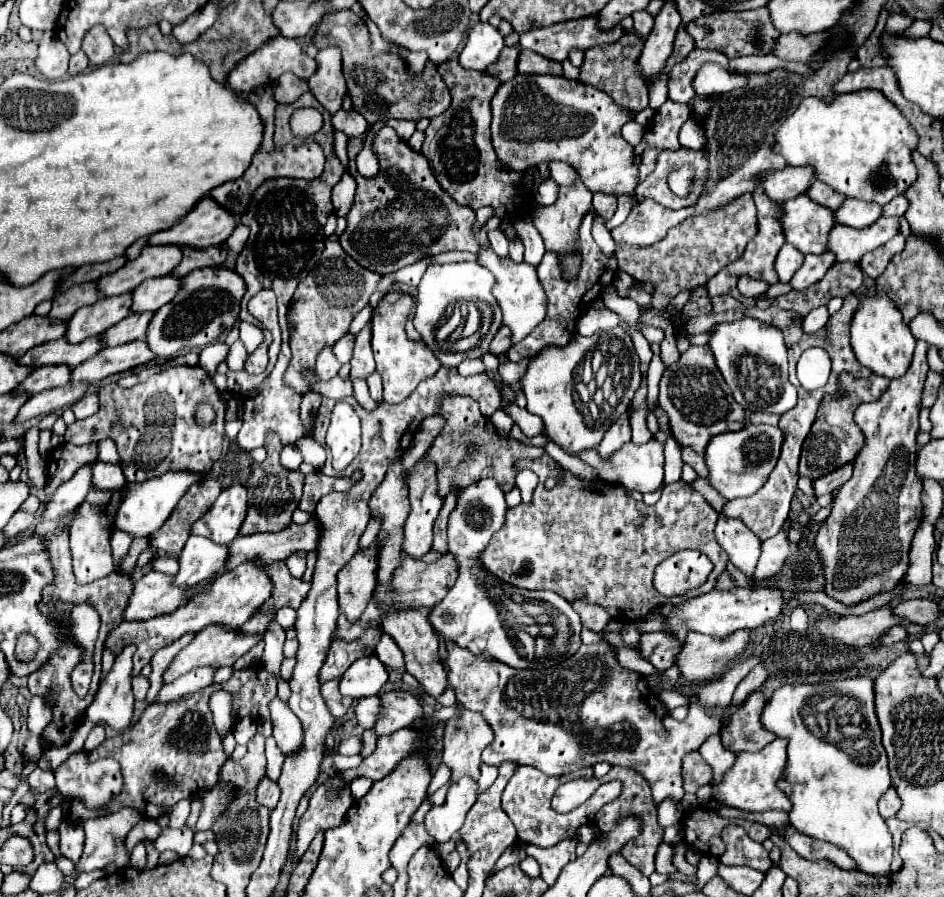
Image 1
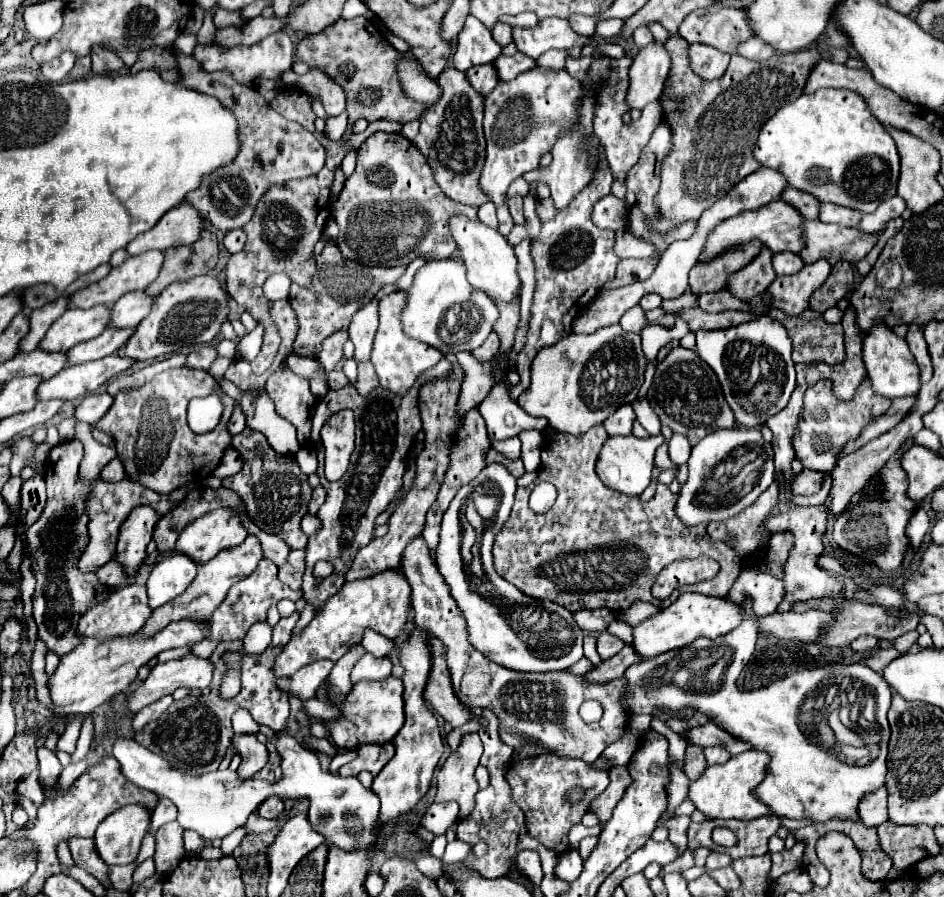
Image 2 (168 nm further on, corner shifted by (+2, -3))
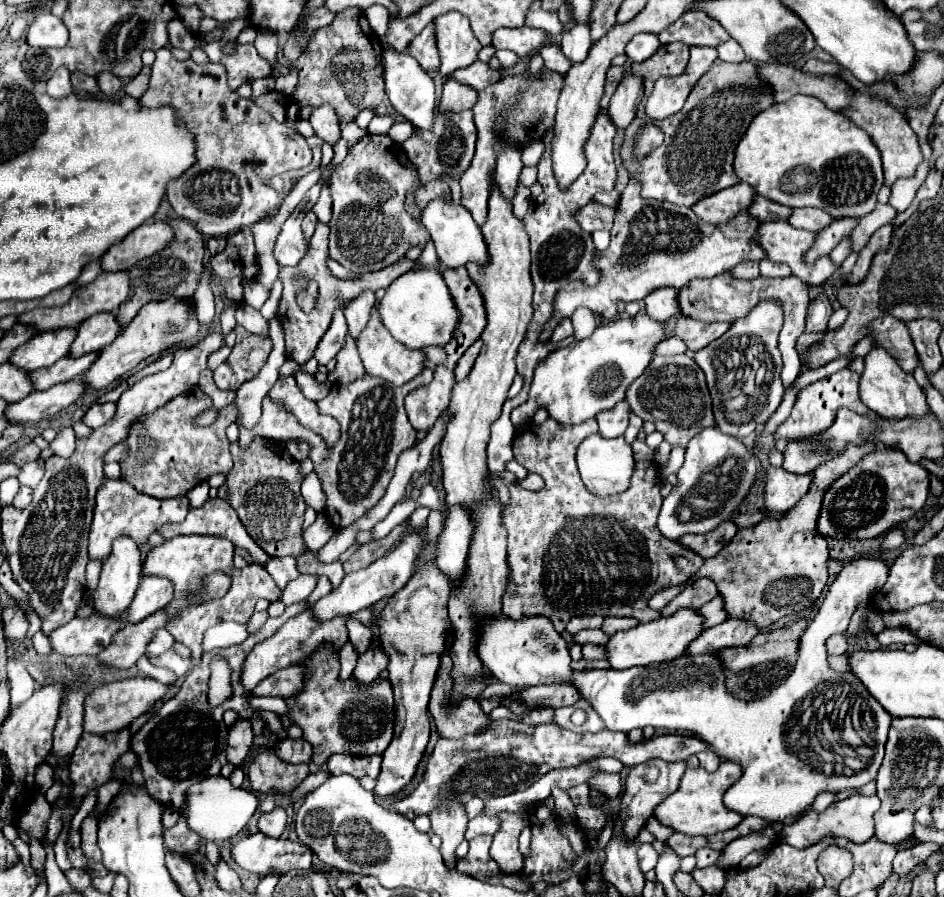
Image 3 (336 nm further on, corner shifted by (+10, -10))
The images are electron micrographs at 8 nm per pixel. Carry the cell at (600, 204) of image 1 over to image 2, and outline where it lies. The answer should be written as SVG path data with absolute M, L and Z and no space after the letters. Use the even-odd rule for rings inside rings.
M614 195L602 197L592 211L592 221L600 229L624 229L626 227L626 205Z

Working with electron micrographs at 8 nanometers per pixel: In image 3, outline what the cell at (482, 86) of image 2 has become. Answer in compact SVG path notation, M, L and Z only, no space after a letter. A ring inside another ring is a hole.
M448 80L444 90L442 90L442 100L440 100L440 112L462 112L470 110L476 102L478 94L472 88L466 88L458 84L456 80Z

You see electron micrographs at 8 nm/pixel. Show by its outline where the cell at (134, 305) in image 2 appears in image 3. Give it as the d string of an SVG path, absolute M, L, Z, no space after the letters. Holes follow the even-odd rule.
M102 312L96 314L88 320L84 320L76 328L76 340L70 346L68 356L78 358L90 352L100 352L104 346L108 346L118 334L120 334L120 324L116 322L112 312Z

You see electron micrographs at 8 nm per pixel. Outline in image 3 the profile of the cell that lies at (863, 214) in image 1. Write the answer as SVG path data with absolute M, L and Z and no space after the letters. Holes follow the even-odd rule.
M794 208L788 222L794 228L818 232L820 228L826 228L832 222L832 216L828 216L828 212L824 212L820 208Z

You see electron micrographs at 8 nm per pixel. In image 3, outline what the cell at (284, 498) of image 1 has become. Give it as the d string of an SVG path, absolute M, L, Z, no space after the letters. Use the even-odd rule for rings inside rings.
M256 438L246 450L240 450L240 446L234 442L230 446L230 454L234 460L232 470L226 474L226 482L218 488L218 498L228 500L228 504L238 512L238 518L242 520L246 532L252 536L252 540L268 554L268 556L302 556L306 552L306 544L302 540L302 520L306 502L300 494L300 484L304 476L300 474L300 462L296 462L286 446L276 440L264 440Z

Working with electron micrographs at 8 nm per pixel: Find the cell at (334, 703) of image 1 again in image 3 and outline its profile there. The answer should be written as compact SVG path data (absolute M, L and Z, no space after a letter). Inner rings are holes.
M344 644L344 648L340 648L340 662L342 662L342 670L340 670L340 678L350 678L352 670L356 668L356 660L358 660L358 654L356 654L356 648L352 644Z

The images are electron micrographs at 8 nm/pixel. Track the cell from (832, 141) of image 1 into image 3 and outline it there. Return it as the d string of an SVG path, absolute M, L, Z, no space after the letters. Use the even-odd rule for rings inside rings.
M794 96L788 102L772 104L772 108L756 114L736 146L734 172L742 182L750 184L758 196L790 208L816 206L834 218L862 218L872 212L876 208L876 196L884 184L880 152L872 138L868 138L862 128L852 124L850 118L840 112L832 112L812 96Z

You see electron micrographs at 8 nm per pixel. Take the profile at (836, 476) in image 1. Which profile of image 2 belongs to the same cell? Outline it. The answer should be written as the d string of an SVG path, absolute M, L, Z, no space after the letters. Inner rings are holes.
M804 469L800 475L794 475L794 479L790 479L792 483L792 493L794 495L816 495L822 489L826 475L824 473L816 473L816 471L808 471Z

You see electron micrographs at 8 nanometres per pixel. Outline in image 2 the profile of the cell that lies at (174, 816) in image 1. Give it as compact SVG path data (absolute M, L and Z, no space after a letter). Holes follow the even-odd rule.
M172 821L156 831L156 871L158 873L170 873L178 861L184 857L184 843L182 843L182 827L178 821Z

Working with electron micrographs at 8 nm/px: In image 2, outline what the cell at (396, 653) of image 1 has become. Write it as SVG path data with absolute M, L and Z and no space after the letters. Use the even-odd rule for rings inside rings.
M366 629L362 645L364 645L364 649L368 653L372 653L376 657L388 657L396 647L396 643L392 639L388 639L388 637L380 635L380 633L374 633L372 629Z

